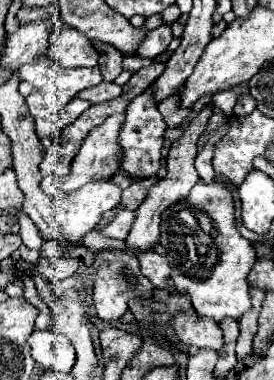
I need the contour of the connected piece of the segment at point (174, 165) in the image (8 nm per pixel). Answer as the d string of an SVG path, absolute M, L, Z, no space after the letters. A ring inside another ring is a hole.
M206 107L198 113L198 117L190 123L190 127L186 127L186 133L172 143L170 147L170 153L168 153L168 159L166 159L166 167L168 167L168 173L164 179L160 179L150 191L148 191L148 197L144 199L144 203L136 209L136 223L132 225L132 231L126 239L126 249L122 249L126 255L132 255L132 257L140 257L142 253L146 251L152 251L156 243L160 243L160 221L162 221L162 213L170 207L174 207L176 203L182 203L190 189L198 183L198 173L194 169L194 159L196 159L196 141L198 137L204 133L206 129L206 123L208 123L208 117L212 115L212 109Z

